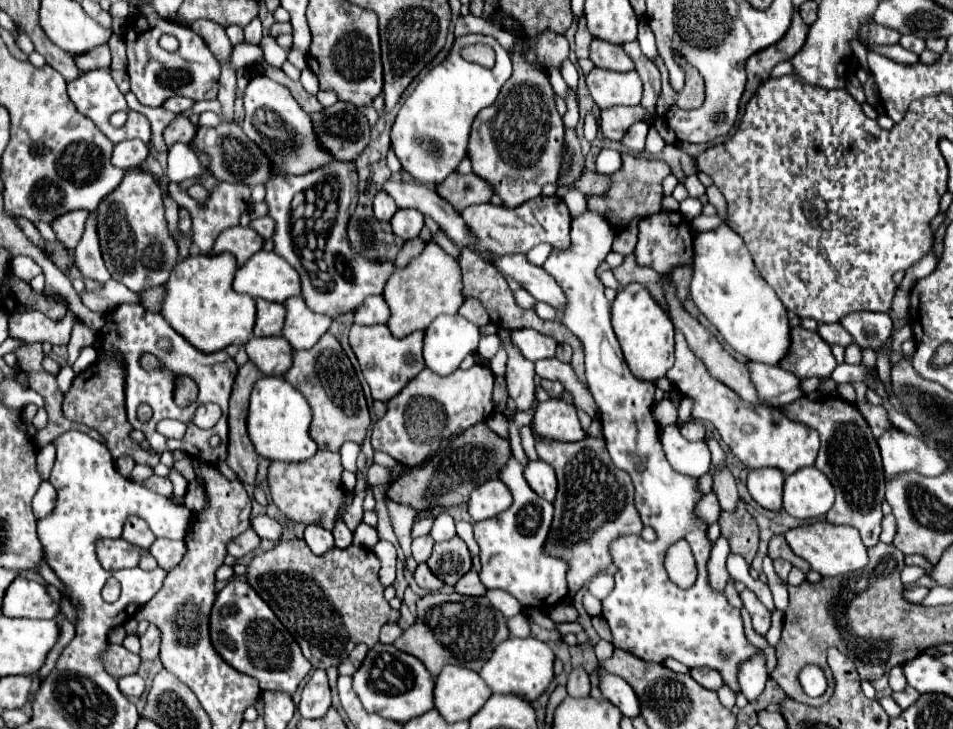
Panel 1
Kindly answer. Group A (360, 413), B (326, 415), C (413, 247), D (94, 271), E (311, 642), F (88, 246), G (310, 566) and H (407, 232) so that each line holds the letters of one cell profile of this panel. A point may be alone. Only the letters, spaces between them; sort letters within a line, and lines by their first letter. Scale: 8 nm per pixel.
A B
C
D F
E G
H

